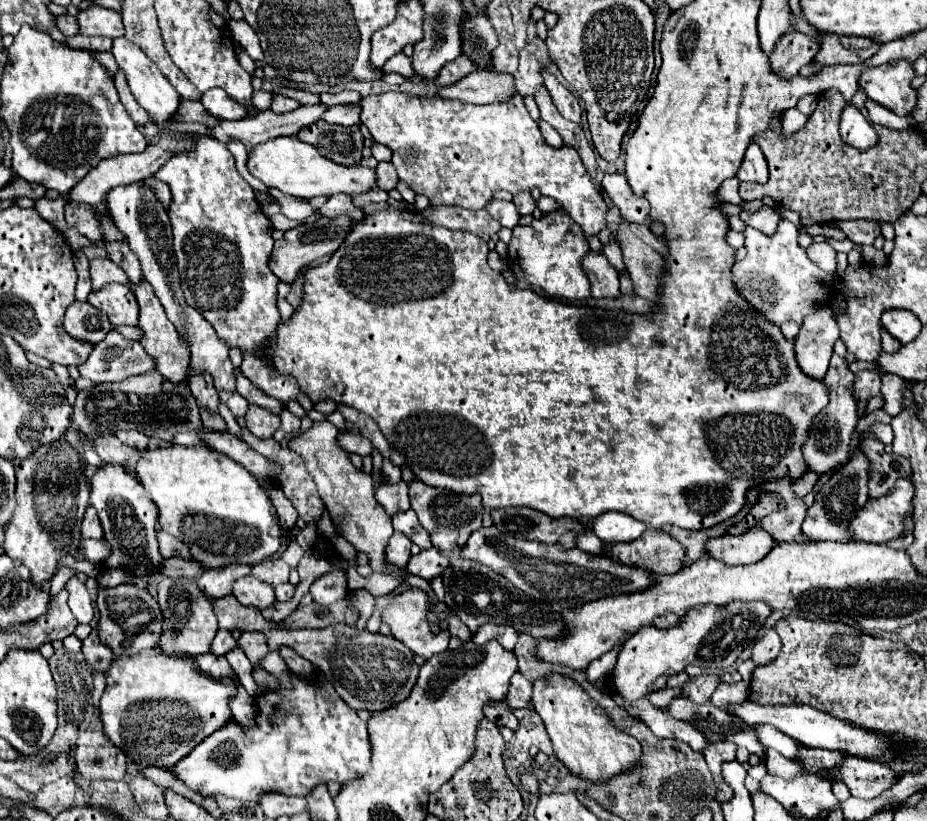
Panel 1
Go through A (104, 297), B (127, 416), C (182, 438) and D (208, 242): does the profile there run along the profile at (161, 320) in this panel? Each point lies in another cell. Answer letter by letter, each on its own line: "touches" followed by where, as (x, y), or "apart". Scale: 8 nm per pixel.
A: touches (137, 303)
B: touches (168, 379)
C: apart
D: apart

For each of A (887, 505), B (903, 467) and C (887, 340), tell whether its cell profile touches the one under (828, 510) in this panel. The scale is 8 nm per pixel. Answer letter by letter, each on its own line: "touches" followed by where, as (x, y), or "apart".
A: touches (853, 518)
B: touches (868, 470)
C: apart

